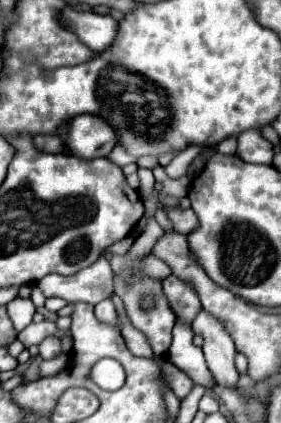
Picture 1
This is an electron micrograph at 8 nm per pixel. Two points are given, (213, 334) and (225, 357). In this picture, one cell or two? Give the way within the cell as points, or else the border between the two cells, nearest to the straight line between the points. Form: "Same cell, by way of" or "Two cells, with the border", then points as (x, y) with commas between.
Same cell, by way of (225, 345)

